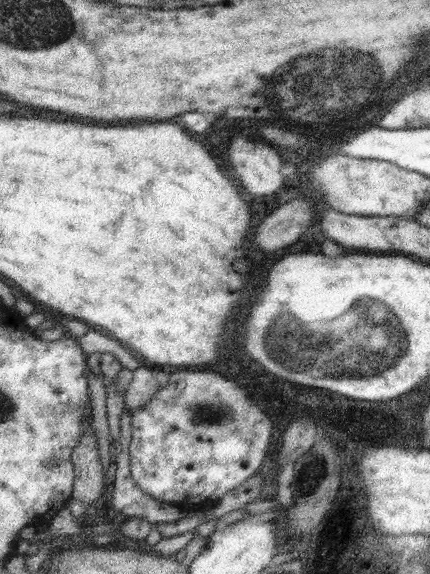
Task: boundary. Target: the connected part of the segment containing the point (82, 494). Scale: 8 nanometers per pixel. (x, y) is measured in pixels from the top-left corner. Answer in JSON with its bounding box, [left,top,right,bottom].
[69,427,105,508]

